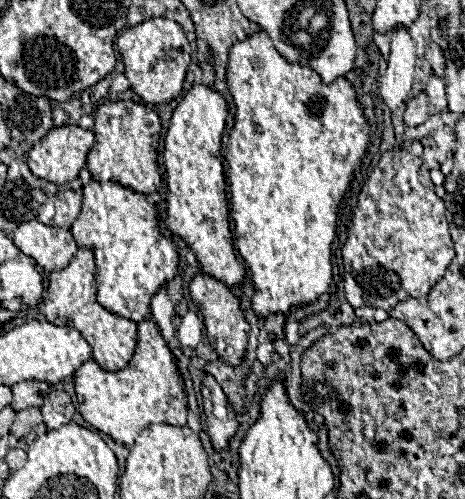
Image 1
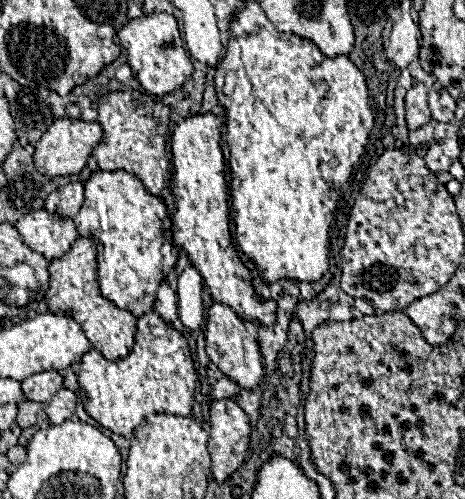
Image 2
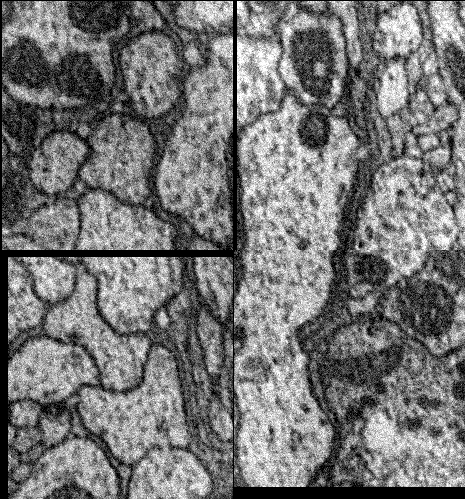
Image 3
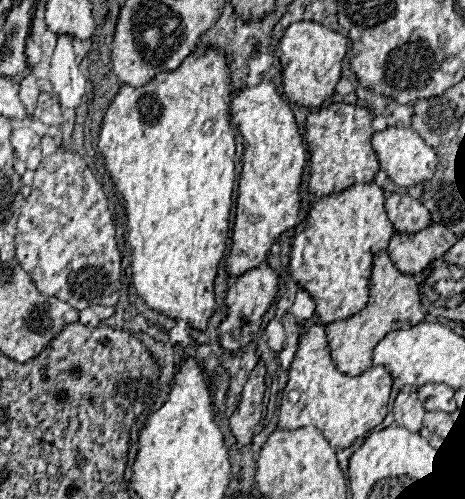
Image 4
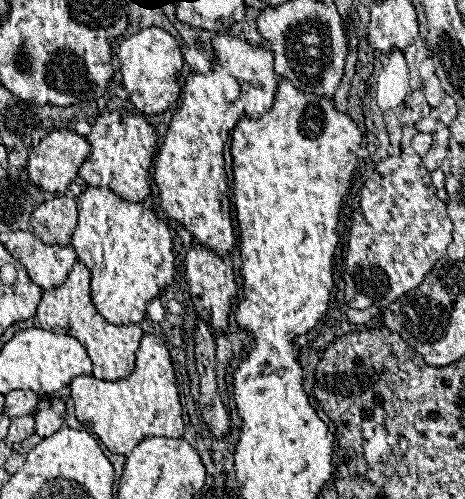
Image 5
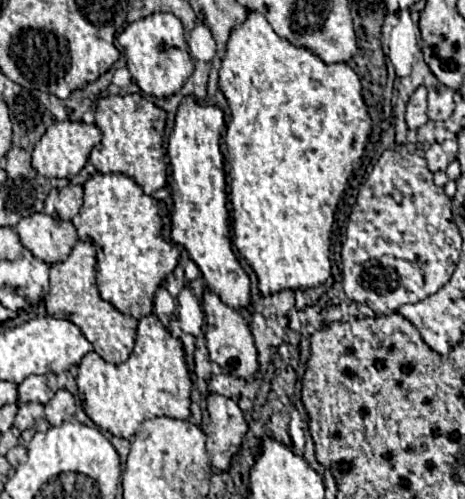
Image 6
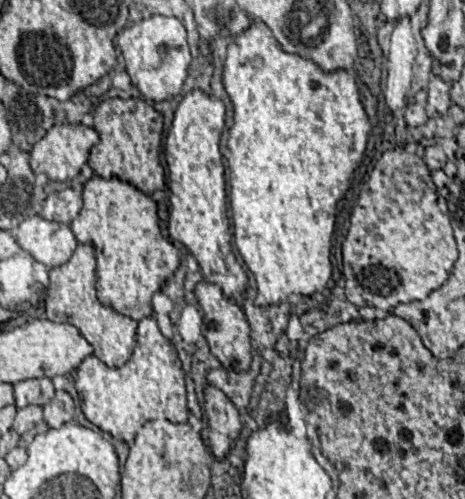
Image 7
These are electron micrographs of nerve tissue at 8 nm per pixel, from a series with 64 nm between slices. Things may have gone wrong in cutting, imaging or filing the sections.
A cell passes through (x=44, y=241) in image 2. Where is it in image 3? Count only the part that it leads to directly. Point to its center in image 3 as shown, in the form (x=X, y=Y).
(x=54, y=279)

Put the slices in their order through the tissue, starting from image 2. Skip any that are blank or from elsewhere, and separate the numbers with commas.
2, 6, 7, 1, 4, 5, 3

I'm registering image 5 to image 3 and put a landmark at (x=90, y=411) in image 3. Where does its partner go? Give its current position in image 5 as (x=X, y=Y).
(x=82, y=404)

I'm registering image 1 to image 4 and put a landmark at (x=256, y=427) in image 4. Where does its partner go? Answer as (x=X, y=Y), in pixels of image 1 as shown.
(x=208, y=427)

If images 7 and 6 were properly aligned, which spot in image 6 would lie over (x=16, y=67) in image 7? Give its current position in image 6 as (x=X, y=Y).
(x=16, y=67)

